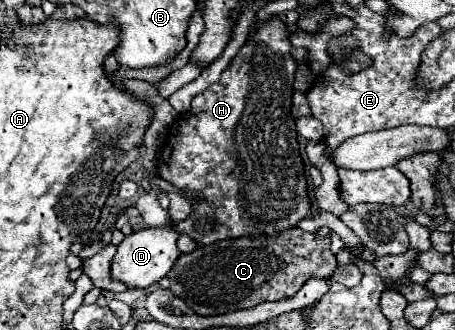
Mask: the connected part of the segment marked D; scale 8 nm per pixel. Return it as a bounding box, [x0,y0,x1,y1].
[111,221,181,289]

